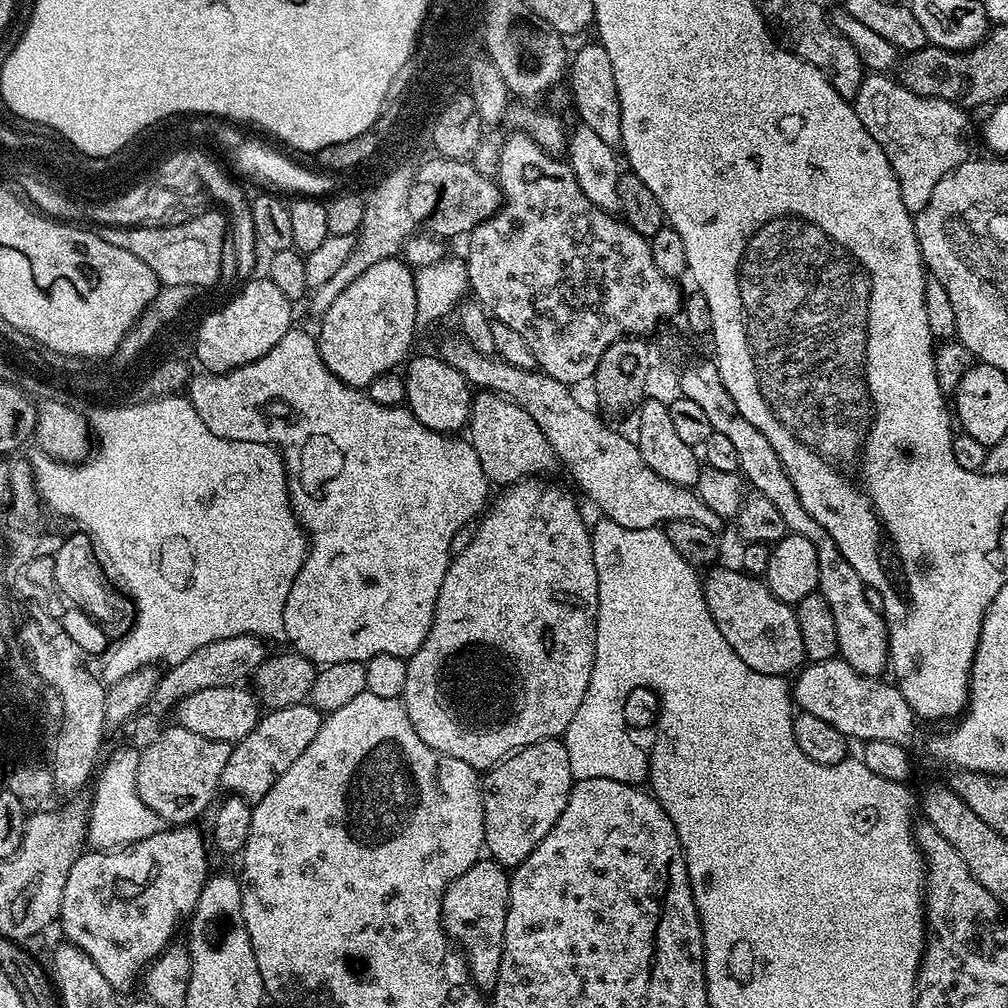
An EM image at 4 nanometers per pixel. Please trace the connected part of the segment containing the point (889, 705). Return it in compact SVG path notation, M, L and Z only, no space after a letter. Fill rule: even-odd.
M839 658L805 663L795 673L794 679L796 684L794 680L790 691L795 707L800 712L809 712L814 714L814 718L822 718L822 722L830 722L834 730L853 741L873 740L911 745L918 717L910 710L895 683L888 681L887 684L887 679L862 674Z

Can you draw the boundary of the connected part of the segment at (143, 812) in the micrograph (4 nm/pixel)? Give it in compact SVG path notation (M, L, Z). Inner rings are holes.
M116 748L112 752L112 757L108 761L103 761L102 767L99 769L98 775L95 777L96 789L92 792L92 804L87 809L88 813L88 839L87 843L96 850L111 850L114 848L122 848L125 844L133 844L134 842L142 842L142 838L150 838L154 834L158 834L162 830L162 821L158 814L154 814L154 810L150 810L150 806L146 806L146 802L142 802L142 798L136 789L136 771L138 770L138 762L140 761L141 749L137 748Z

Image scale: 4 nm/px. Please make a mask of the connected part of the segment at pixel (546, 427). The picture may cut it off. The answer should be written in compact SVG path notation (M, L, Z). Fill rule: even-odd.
M463 338L444 340L438 355L454 366L473 389L496 392L512 400L542 430L550 442L557 461L568 467L576 484L600 507L599 515L606 520L626 526L626 530L660 528L672 520L702 522L710 531L719 533L722 518L702 502L700 495L691 487L666 482L662 474L654 474L642 458L635 439L627 440L620 432L604 428L604 424L584 404L572 397L573 389L567 384L550 378L539 370L510 366L506 361L480 354Z

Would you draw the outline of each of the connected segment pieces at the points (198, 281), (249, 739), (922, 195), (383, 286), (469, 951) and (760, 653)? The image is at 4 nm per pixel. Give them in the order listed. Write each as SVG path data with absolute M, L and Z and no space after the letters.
M220 210L217 212L204 212L201 216L198 214L189 215L189 220L184 220L181 224L170 224L172 222L165 223L163 226L156 226L153 232L111 232L107 231L102 233L101 236L106 242L110 242L110 246L122 246L122 250L130 250L130 254L134 254L134 258L142 258L142 262L146 262L146 266L150 266L150 270L154 270L156 279L160 281L164 286L194 286L197 290L204 290L208 288L216 279L220 276L220 267L224 264L224 256L226 260L226 237L228 235L228 221L225 219L225 213Z
M310 702L265 711L254 726L254 730L250 730L250 734L246 734L246 738L231 745L232 753L230 758L226 758L226 770L222 770L221 785L225 789L228 788L229 793L240 796L246 801L255 802L262 799L266 790L270 790L270 786L274 786L274 782L278 778L282 778L282 774L286 774L286 770L290 770L290 762L294 762L294 758L298 758L298 754L302 754L302 750L306 750L306 746L310 746L310 742L314 742L323 721L324 716Z
M868 74L858 90L854 107L858 118L862 118L862 126L870 130L870 138L882 146L898 178L898 190L908 212L922 211L940 179L969 159L968 144L964 141L969 113L959 104L914 94L914 90L906 90L899 79L888 74Z
M393 258L375 262L342 290L322 314L324 321L318 331L322 362L326 362L330 374L351 388L364 390L383 372L393 371L396 363L413 351L412 335L416 336L418 332L415 326L415 280L413 269L403 259Z
M475 860L470 870L466 870L466 874L458 874L458 878L454 878L454 882L446 886L440 903L440 920L444 923L444 932L468 963L468 973L484 994L491 993L496 987L498 970L502 962L509 879L509 873L496 860Z
M736 566L720 567L709 567L702 583L706 606L722 638L726 638L734 654L738 654L750 670L758 670L758 674L787 677L795 673L806 660L795 607L777 598L761 577L750 576Z

